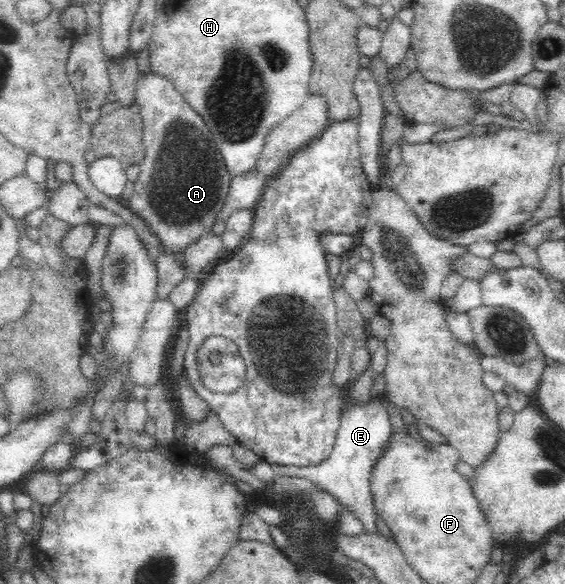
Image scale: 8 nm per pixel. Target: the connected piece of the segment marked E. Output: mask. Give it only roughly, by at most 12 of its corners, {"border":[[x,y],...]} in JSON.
{"border":[[379,399],[352,403],[319,465],[272,464],[308,479],[377,532],[369,475],[393,429]]}

